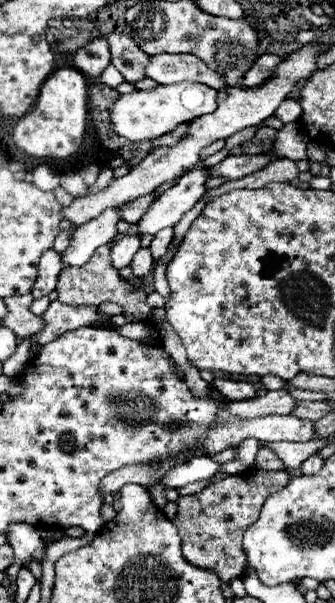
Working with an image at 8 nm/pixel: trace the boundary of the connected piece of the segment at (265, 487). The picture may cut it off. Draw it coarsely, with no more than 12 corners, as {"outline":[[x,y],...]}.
{"outline":[[251,470],[179,496],[187,562],[223,582],[241,538],[289,474]]}

